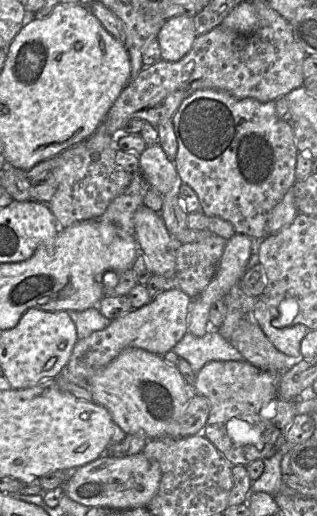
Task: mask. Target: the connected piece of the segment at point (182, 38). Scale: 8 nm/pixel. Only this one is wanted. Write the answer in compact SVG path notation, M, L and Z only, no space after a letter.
M176 16L165 22L157 36L162 60L179 61L191 50L197 38L193 18Z

